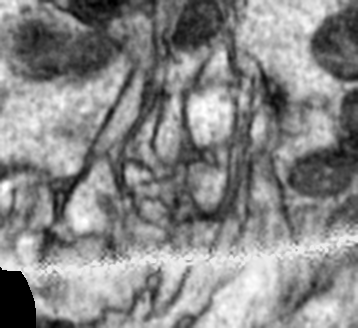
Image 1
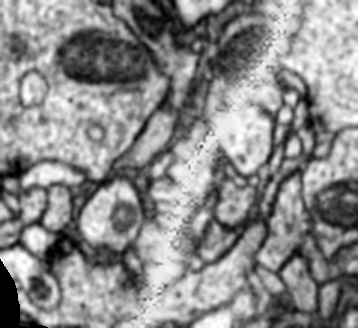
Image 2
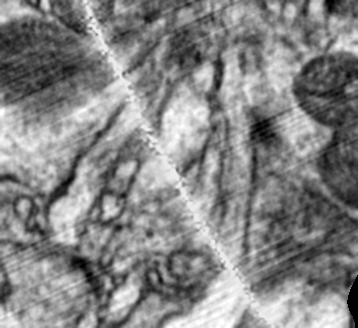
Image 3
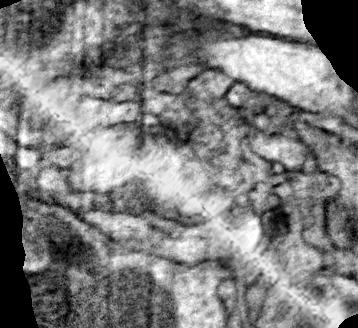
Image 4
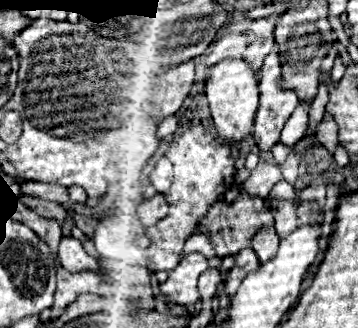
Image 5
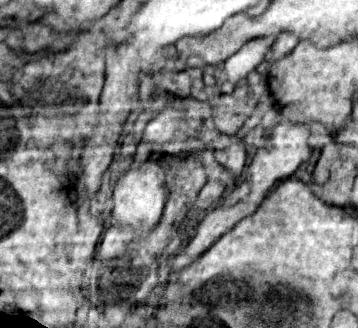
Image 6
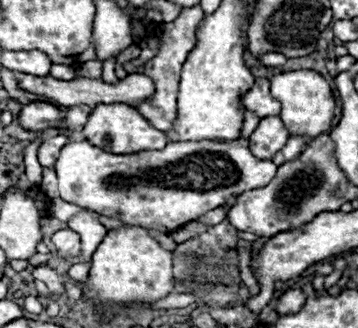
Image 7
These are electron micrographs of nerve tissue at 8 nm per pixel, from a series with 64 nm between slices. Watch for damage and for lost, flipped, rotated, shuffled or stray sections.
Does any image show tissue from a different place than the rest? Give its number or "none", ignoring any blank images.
7

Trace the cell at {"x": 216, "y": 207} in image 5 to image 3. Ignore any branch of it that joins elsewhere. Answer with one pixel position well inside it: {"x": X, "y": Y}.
{"x": 155, "y": 234}

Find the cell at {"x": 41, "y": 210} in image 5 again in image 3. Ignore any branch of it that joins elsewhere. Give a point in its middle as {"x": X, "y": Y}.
{"x": 24, "y": 207}

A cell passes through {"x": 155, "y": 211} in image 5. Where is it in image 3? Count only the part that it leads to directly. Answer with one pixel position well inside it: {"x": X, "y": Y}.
{"x": 111, "y": 205}

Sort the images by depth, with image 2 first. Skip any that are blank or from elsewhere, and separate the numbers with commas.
2, 1, 6, 3, 4, 5

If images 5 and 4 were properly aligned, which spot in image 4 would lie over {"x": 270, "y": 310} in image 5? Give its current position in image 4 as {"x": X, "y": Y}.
{"x": 280, "y": 55}

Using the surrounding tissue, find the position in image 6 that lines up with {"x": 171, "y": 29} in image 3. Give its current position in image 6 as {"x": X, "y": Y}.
{"x": 133, "y": 301}

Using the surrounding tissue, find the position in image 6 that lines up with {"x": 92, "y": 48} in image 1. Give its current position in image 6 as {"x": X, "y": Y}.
{"x": 228, "y": 294}

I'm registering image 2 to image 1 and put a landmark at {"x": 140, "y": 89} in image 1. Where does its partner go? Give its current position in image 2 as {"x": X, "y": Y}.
{"x": 178, "y": 109}

